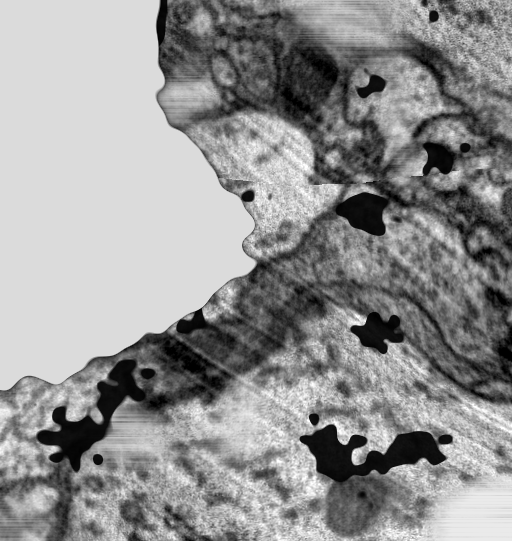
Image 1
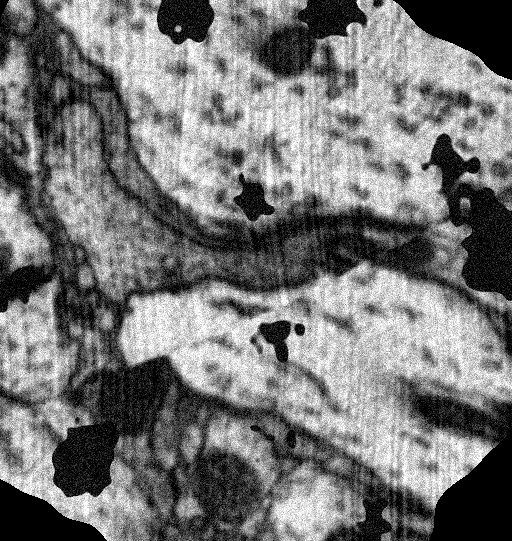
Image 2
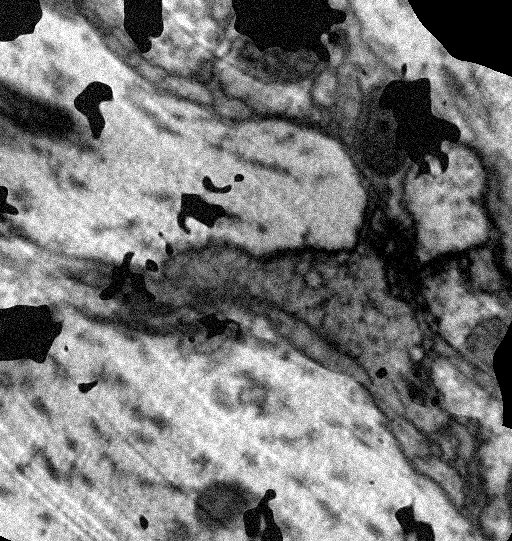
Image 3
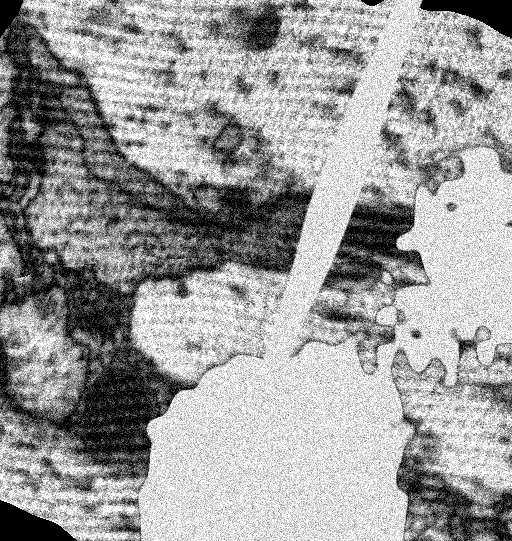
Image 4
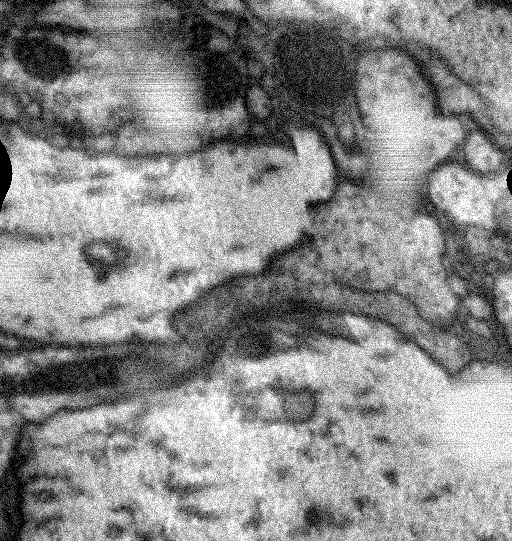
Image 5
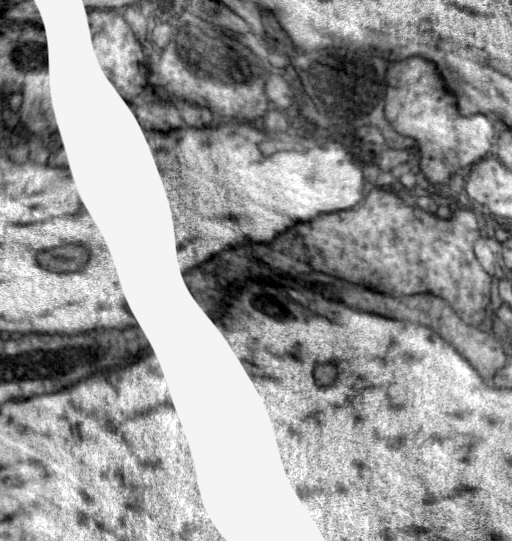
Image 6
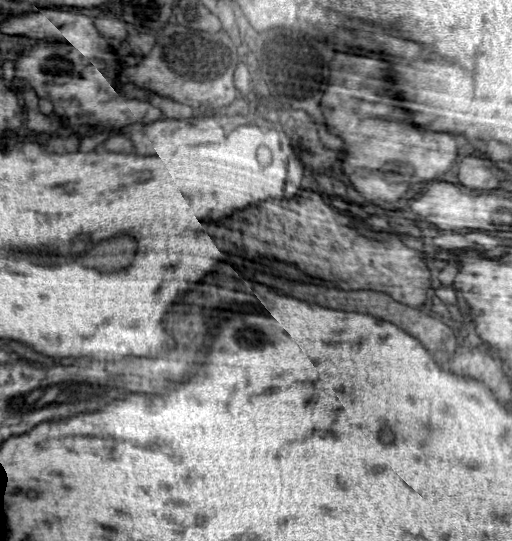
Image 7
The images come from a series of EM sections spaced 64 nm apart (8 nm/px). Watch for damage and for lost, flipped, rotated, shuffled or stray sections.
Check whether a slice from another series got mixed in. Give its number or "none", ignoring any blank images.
none

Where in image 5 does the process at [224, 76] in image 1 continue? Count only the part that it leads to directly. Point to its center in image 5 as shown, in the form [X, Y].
[258, 102]

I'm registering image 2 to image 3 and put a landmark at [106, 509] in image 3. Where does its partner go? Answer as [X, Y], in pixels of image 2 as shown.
[411, 68]

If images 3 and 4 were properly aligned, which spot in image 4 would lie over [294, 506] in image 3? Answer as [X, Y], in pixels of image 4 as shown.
[204, 43]

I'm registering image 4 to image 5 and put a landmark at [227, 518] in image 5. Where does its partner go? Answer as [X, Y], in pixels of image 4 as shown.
[346, 54]

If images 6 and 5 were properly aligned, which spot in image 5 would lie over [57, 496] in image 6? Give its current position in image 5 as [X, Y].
[78, 509]

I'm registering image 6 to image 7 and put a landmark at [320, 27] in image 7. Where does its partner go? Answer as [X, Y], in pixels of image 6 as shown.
[374, 46]

